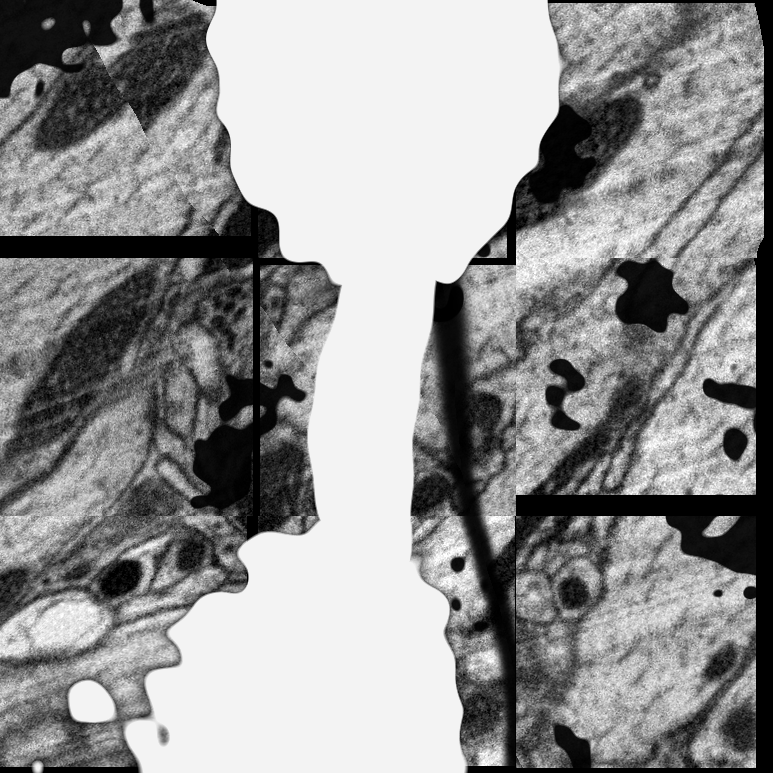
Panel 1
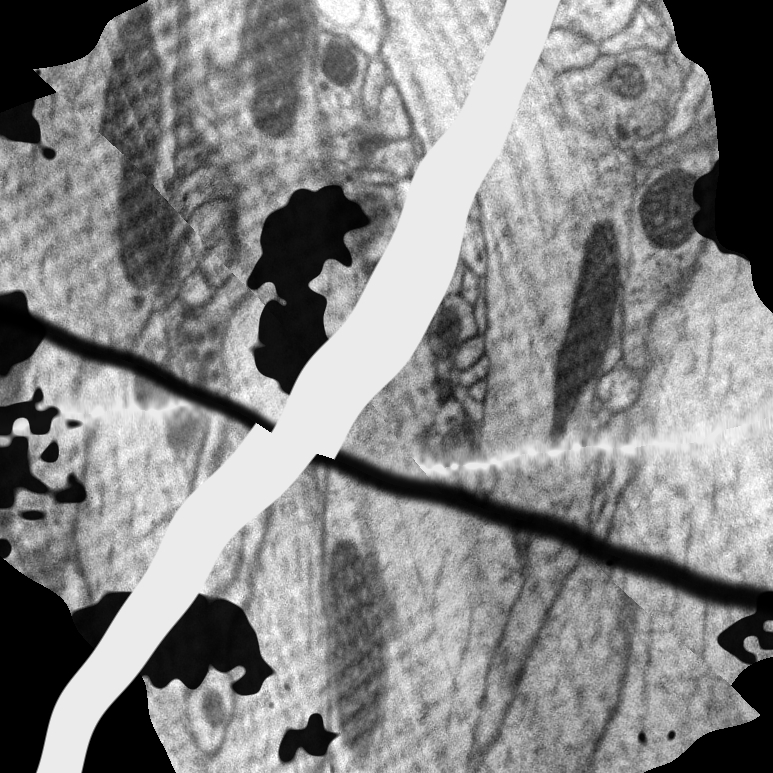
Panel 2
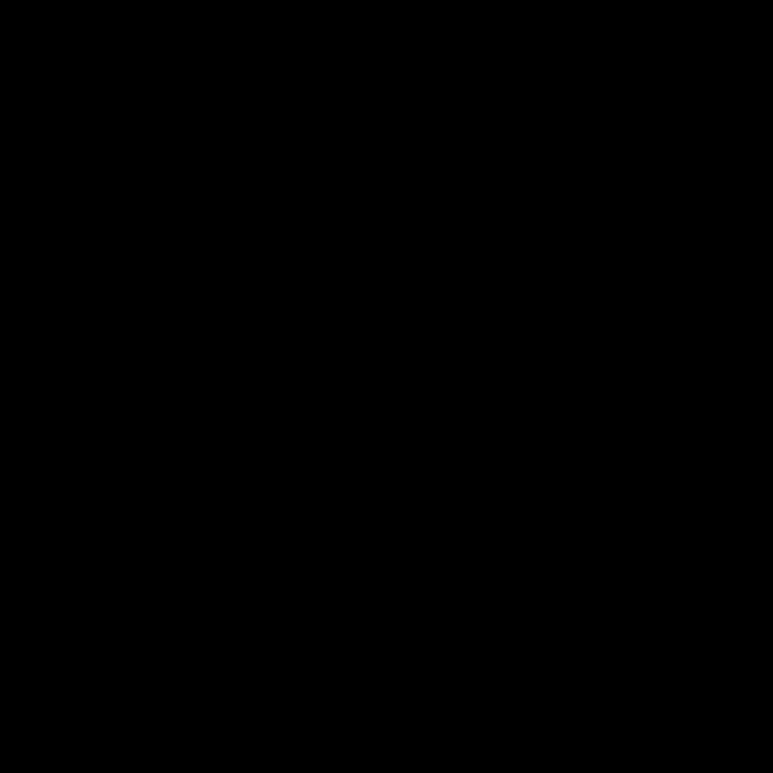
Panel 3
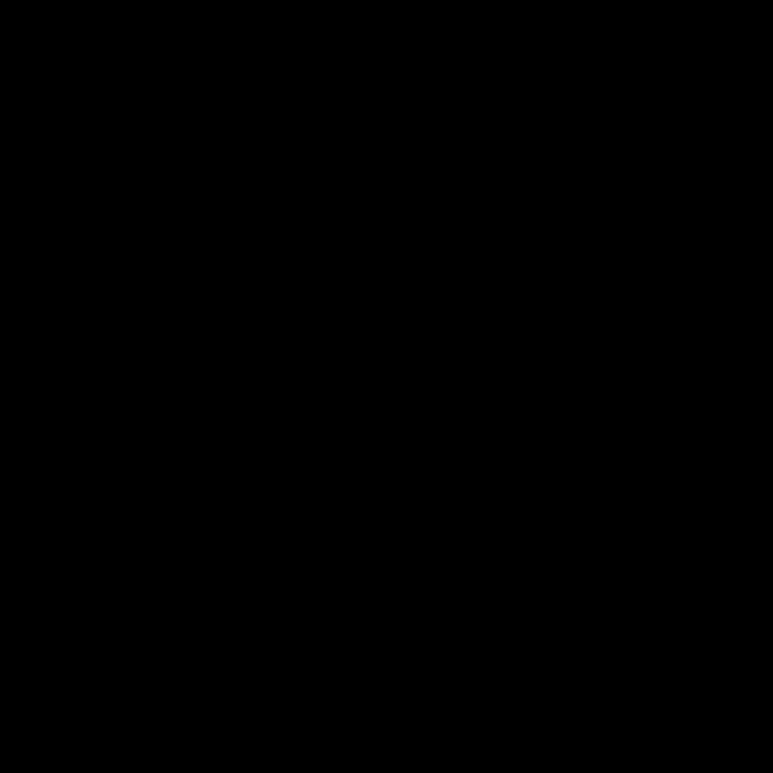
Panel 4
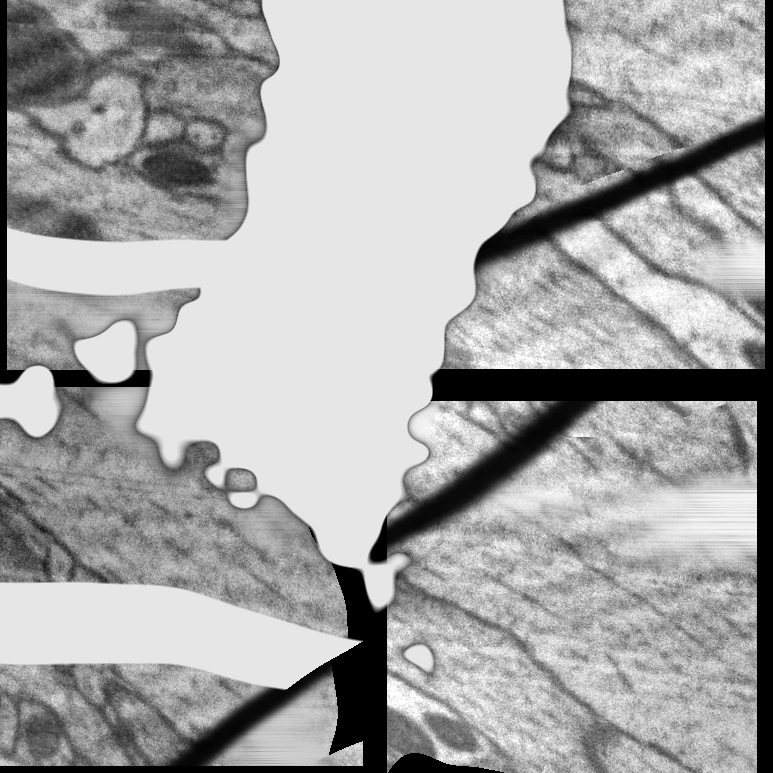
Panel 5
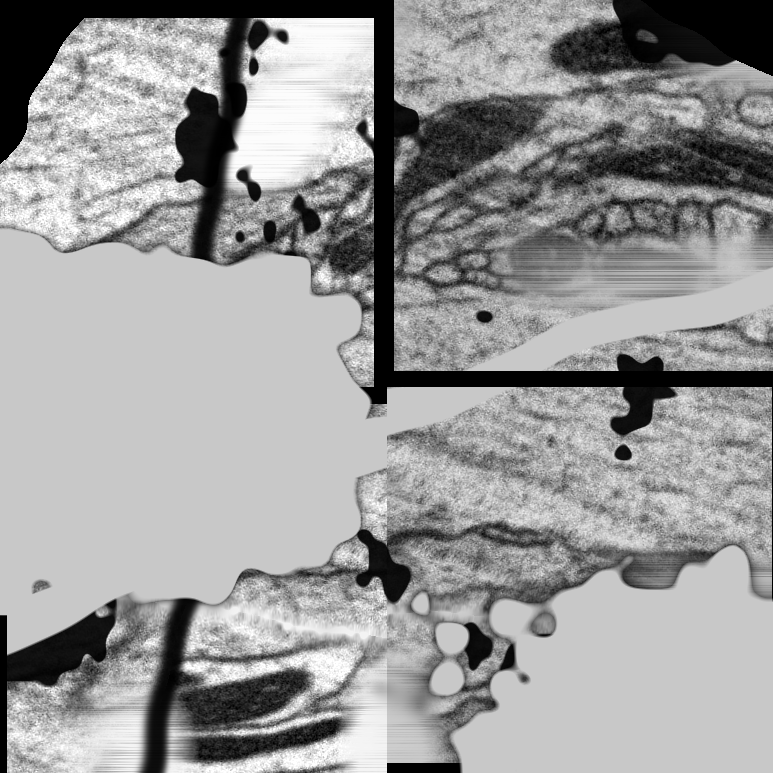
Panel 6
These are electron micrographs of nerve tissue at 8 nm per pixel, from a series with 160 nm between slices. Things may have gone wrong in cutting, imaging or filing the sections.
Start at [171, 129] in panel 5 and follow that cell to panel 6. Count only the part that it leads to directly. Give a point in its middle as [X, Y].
[693, 230]

